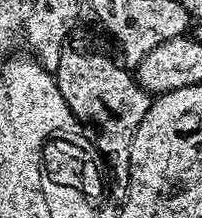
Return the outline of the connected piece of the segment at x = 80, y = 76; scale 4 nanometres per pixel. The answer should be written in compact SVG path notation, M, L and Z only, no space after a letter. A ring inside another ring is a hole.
M67 46L63 54L59 54L55 75L63 102L67 102L78 120L97 127L95 143L102 161L107 165L107 192L114 201L121 202L129 191L131 142L135 138L135 130L139 130L147 114L151 96L137 83L137 77L130 69L122 66L114 57L113 60L101 52L84 52L81 48Z

